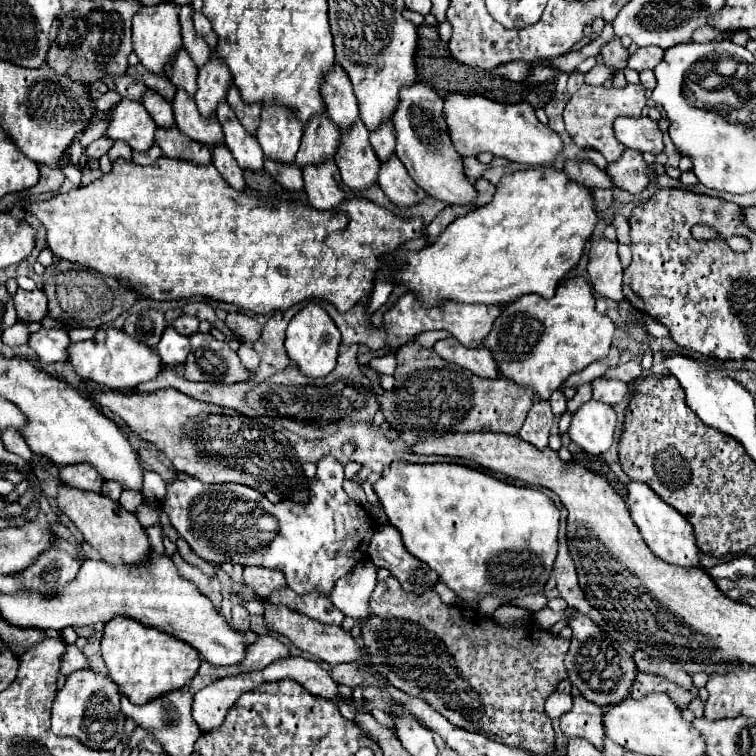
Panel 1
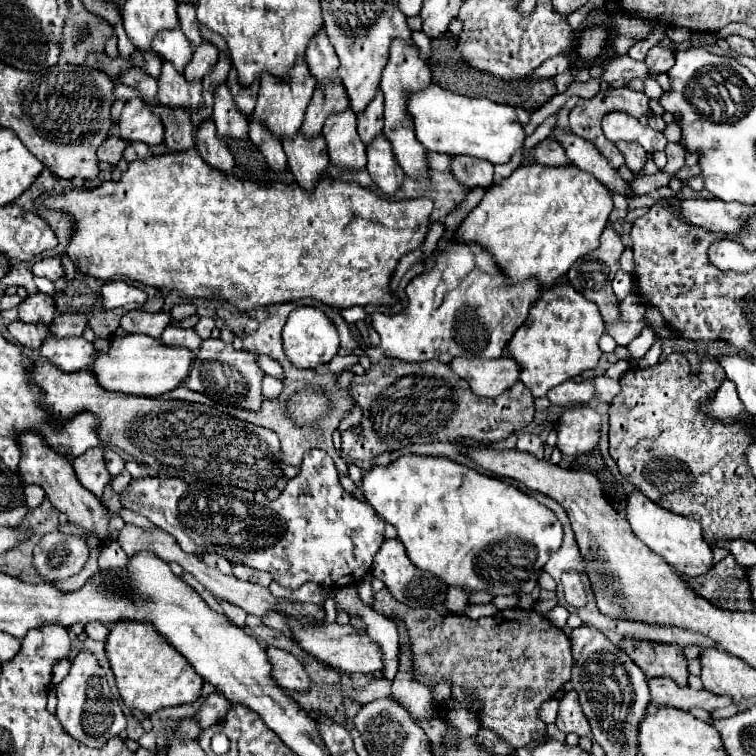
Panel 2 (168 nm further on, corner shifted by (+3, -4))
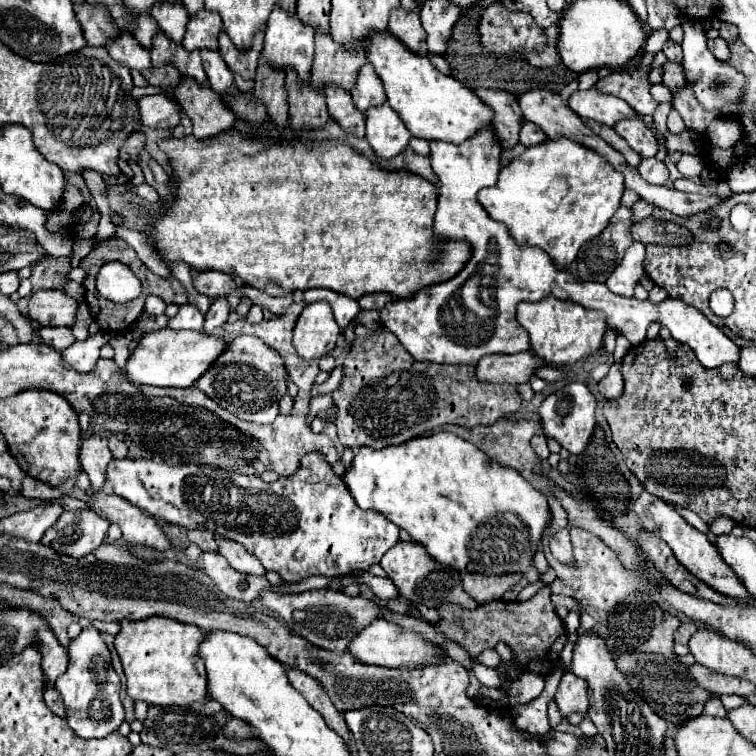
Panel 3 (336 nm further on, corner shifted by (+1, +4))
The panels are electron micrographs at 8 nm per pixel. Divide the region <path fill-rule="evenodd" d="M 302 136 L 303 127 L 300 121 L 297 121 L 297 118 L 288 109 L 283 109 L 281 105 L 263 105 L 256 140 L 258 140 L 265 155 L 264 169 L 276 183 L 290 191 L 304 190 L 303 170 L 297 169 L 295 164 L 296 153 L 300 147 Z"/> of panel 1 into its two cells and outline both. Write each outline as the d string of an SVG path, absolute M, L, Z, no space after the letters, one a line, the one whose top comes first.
M263 105L256 140L264 152L265 159L279 162L281 165L295 164L296 153L300 147L302 136L303 127L300 121L297 121L297 118L288 109L283 109L281 105Z
M265 159L264 169L281 187L290 191L304 190L303 170L297 169L296 164L281 165L279 162Z

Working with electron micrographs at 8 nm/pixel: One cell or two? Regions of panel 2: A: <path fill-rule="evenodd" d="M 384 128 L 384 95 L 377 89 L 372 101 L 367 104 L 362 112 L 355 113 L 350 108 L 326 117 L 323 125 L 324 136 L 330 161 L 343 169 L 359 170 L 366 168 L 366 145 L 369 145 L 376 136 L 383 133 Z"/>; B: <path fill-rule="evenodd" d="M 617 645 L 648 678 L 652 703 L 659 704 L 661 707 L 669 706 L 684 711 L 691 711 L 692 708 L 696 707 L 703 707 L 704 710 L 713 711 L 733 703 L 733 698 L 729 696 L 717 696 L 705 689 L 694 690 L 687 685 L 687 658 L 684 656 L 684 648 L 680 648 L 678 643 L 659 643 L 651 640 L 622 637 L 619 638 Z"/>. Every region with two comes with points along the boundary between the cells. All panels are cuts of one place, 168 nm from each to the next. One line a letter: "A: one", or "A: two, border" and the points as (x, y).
A: two, border (356, 113), (356, 130), (365, 145)
B: two, border (648, 679), (666, 675), (672, 677), (681, 685), (686, 685)

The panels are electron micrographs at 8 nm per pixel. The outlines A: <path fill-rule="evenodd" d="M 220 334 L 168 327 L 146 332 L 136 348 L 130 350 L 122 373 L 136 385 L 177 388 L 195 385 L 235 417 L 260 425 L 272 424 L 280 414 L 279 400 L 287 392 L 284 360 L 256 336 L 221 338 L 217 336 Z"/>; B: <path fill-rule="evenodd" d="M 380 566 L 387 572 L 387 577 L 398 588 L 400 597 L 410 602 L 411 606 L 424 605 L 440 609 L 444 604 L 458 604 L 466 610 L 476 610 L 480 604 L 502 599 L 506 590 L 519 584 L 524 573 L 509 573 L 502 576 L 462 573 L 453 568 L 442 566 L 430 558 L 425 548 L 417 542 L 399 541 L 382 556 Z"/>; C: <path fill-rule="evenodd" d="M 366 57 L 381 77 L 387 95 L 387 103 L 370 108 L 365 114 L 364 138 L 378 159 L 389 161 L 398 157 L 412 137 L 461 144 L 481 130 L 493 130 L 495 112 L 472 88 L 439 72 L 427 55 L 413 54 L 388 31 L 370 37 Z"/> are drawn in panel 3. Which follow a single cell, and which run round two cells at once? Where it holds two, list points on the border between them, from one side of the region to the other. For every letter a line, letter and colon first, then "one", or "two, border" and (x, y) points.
A: two, border (229, 338), (225, 348), (194, 384)
B: two, border (463, 574), (461, 576), (461, 586), (479, 604)
C: two, border (388, 102), (388, 105), (400, 118), (412, 136)

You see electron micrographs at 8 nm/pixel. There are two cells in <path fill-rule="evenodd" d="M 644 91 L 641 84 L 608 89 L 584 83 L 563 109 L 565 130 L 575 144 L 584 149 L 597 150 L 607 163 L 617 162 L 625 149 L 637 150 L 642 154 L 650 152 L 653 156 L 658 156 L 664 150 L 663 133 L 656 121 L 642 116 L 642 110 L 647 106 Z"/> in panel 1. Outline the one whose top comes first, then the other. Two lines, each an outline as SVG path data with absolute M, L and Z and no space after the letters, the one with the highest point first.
M584 83L563 109L565 130L578 146L597 150L607 163L617 162L624 153L625 147L615 136L614 122L621 117L642 117L642 110L647 106L644 91L645 88L641 84L627 84L622 89L614 87L608 89L604 86L589 86Z
M648 116L618 118L613 128L616 138L625 149L637 150L642 154L650 152L653 156L662 154L664 150L663 133L657 122Z

